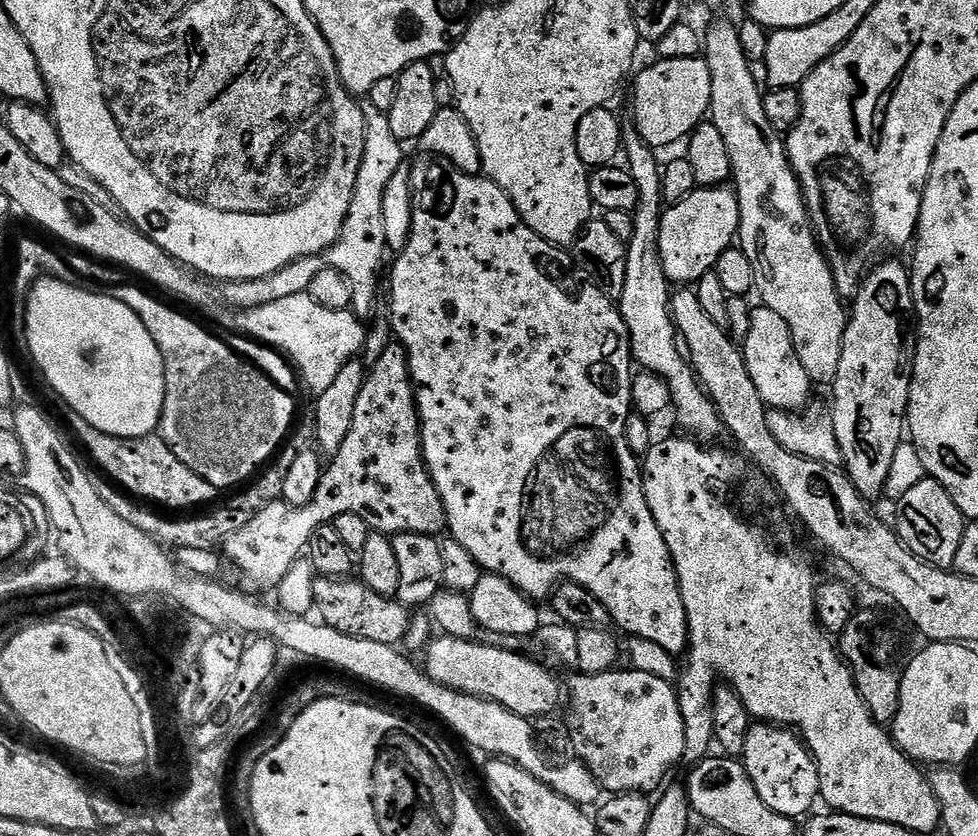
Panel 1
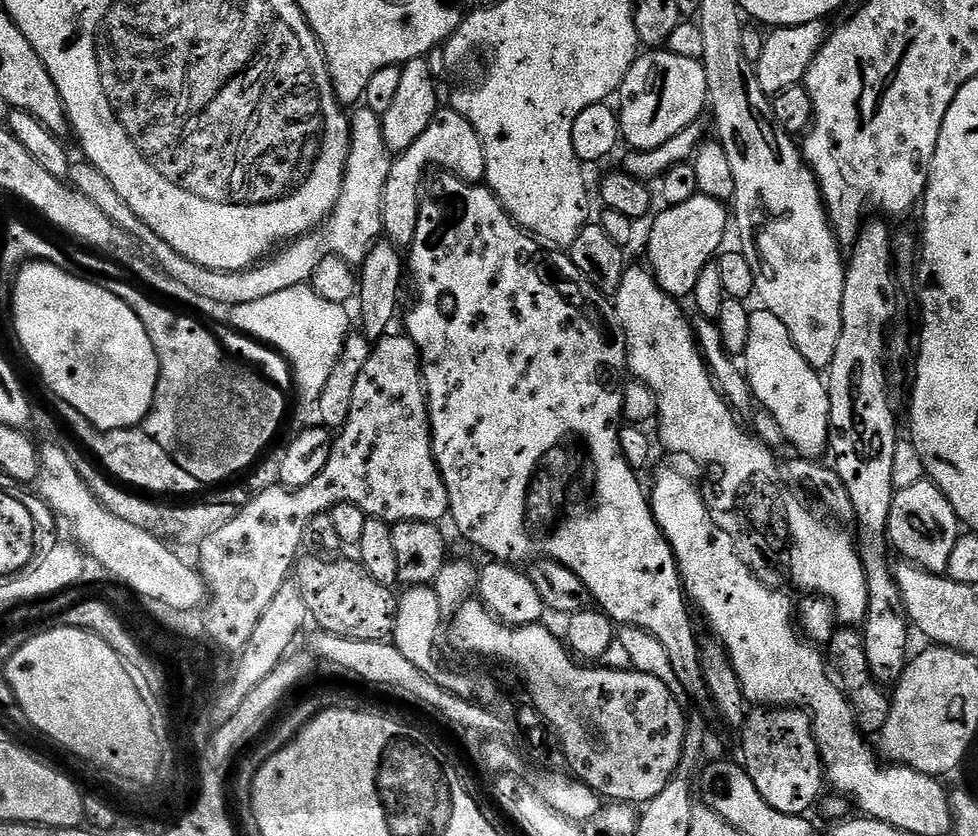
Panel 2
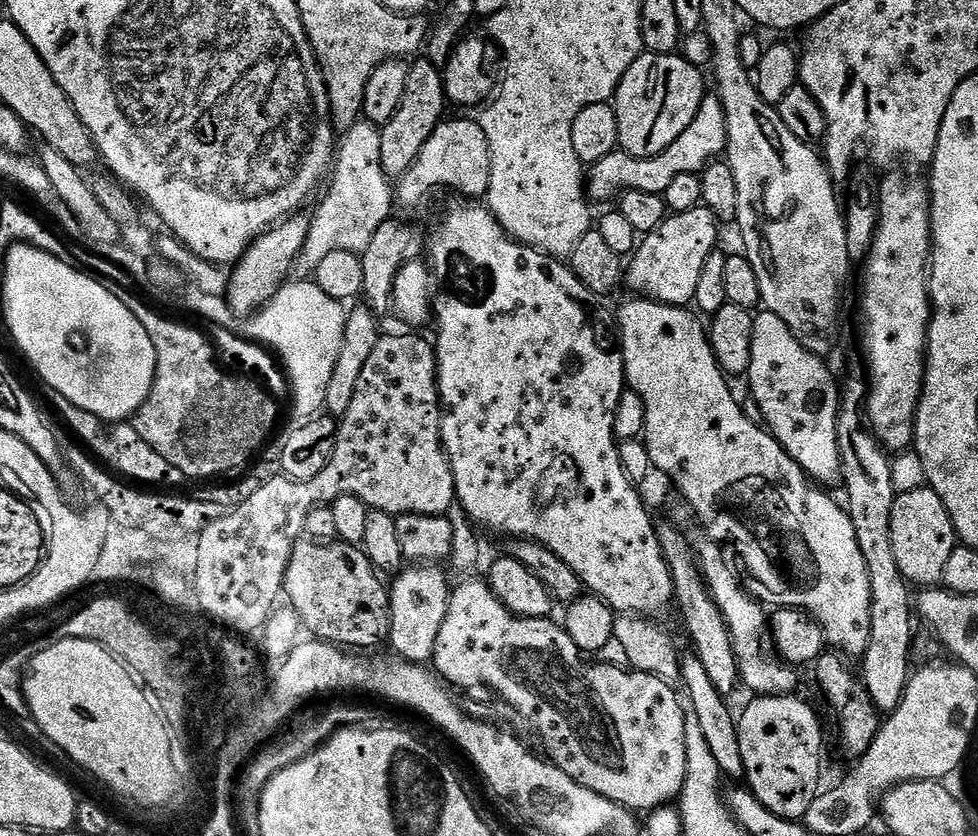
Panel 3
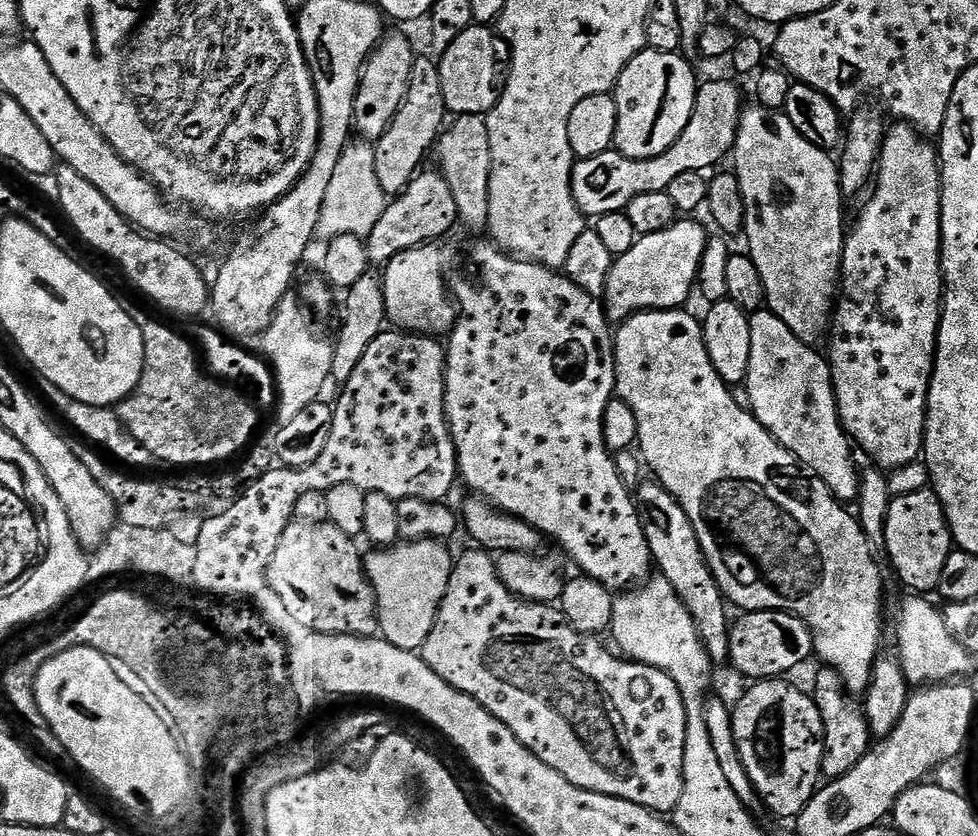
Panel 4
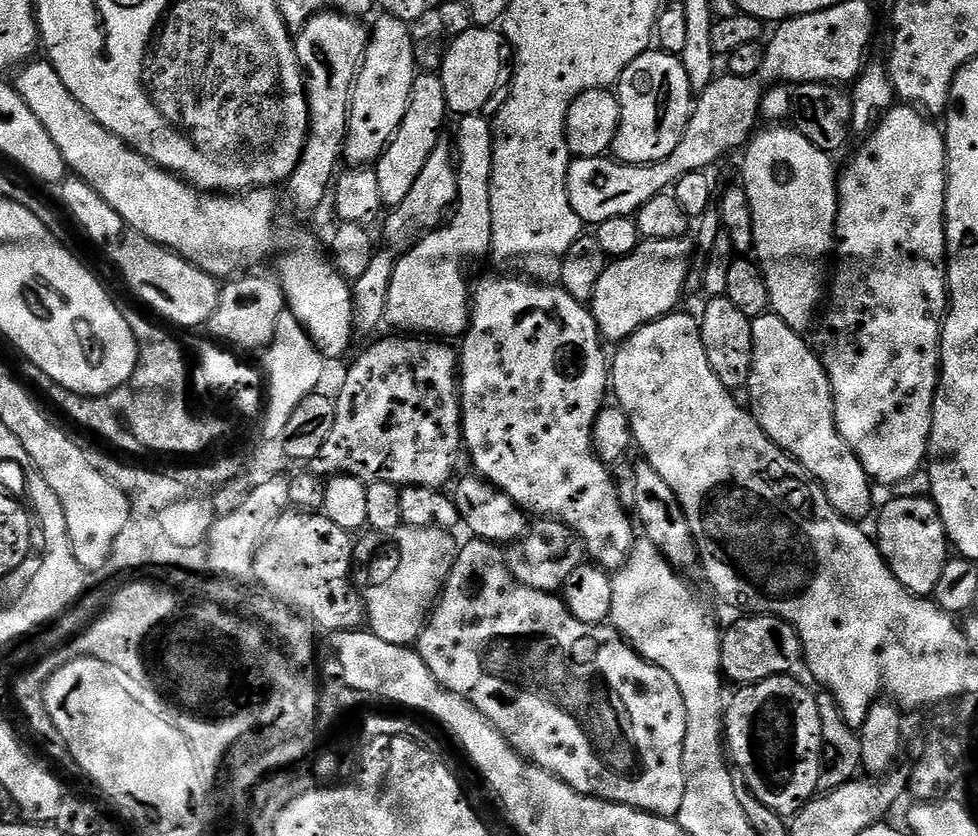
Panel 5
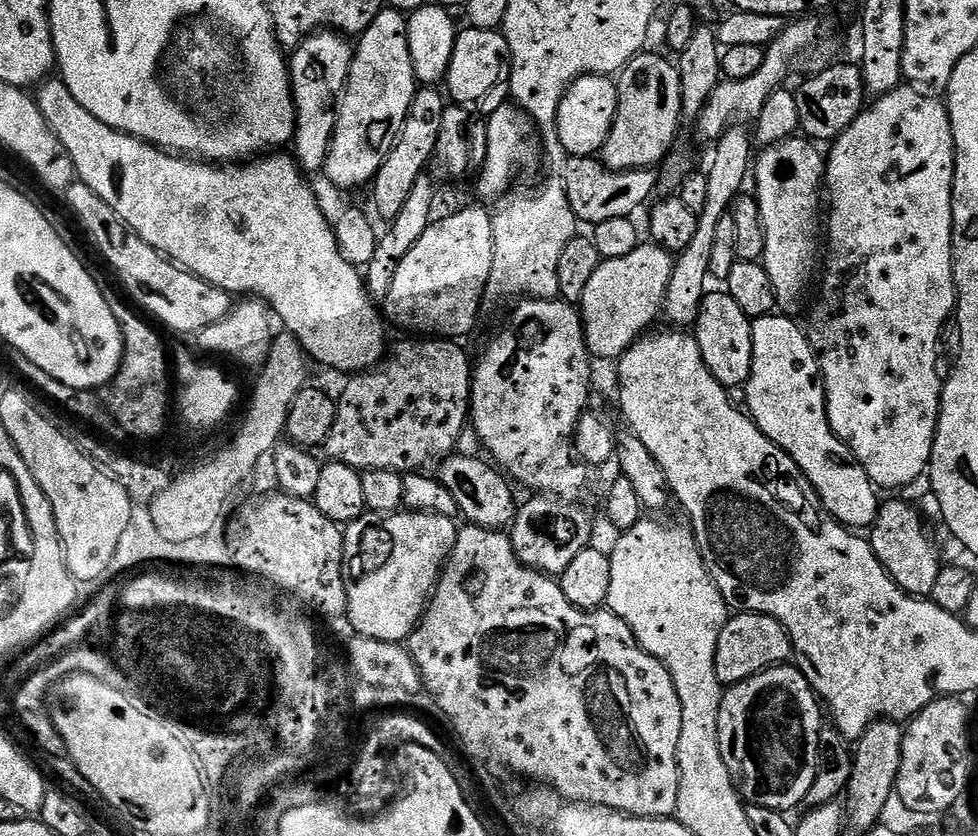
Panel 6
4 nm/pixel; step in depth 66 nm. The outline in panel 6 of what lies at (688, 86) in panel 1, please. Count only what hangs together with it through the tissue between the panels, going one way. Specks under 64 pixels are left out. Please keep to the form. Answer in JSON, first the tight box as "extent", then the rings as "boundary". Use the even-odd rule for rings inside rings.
{"extent":[602,55,684,172],"boundary":[[[648,55],[634,57],[618,76],[618,110],[602,149],[602,163],[616,172],[628,172],[631,168],[652,170],[663,165],[673,151],[672,143],[682,125],[684,111],[679,67],[664,56]]]}

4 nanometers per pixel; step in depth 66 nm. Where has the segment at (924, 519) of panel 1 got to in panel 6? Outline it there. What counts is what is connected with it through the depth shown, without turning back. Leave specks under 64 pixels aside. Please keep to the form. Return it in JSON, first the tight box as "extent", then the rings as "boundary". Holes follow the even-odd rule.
{"extent":[870,499,942,598],"boundary":[[[885,499],[870,529],[870,543],[886,574],[890,574],[892,581],[907,596],[928,598],[931,597],[934,582],[938,579],[942,559],[940,560],[940,552],[936,549],[936,544],[932,541],[932,536],[916,508],[919,507],[915,503],[906,500]]]}

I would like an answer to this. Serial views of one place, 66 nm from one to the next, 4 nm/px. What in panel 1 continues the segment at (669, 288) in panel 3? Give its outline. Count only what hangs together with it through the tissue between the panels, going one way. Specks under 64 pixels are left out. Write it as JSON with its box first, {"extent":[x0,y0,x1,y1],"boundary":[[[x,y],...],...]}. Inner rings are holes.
{"extent":[658,186,740,286],"boundary":[[[728,186],[697,187],[682,202],[665,207],[660,218],[658,250],[664,273],[676,286],[692,286],[715,269],[718,258],[733,247],[740,231],[740,207],[735,191]]]}

